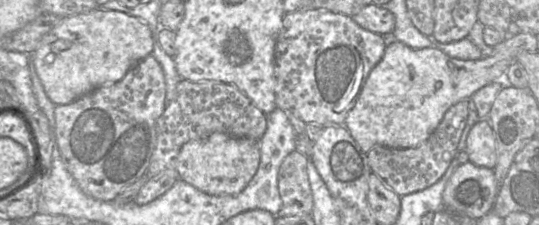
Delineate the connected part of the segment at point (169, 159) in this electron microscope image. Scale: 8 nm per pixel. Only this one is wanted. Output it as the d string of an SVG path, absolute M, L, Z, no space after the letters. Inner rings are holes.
M181 80L176 91L175 100L167 103L156 124L156 148L146 171L149 179L176 169L182 146L191 140L223 132L234 137L259 141L267 129L267 115L234 85L216 81Z

